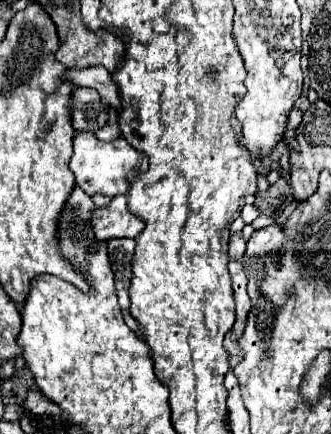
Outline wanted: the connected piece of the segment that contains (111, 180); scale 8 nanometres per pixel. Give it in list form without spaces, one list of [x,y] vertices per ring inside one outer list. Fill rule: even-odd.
[[[74,132],[74,154],[70,160],[70,170],[76,174],[76,184],[92,194],[104,194],[104,196],[118,196],[126,194],[126,176],[134,168],[146,168],[146,156],[142,156],[138,150],[134,150],[124,138],[116,138],[112,142],[102,142],[92,132]]]

